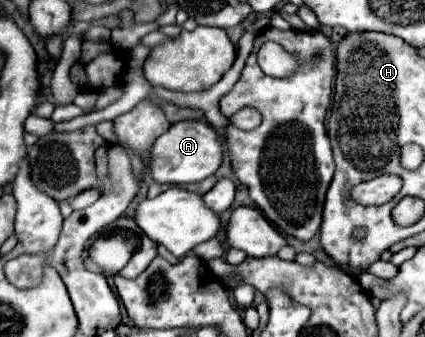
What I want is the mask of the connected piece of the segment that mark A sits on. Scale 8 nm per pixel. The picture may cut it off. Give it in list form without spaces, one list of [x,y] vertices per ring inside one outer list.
[[[184,120],[172,124],[162,136],[156,138],[146,158],[146,166],[150,170],[152,180],[158,184],[202,182],[218,170],[222,162],[222,150],[222,138],[210,124],[202,120]]]

